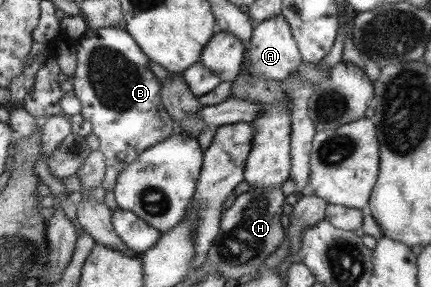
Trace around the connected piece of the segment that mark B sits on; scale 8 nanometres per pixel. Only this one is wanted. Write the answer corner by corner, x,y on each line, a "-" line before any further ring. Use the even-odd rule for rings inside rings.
110,26
102,27
98,31
87,30
75,42
77,68
71,79
74,86
72,93
80,100
82,117
92,123
93,133
99,139
99,151
104,154
105,176
101,187
105,192
112,192
121,172
128,169
143,151
176,133
177,125
161,99
162,82
150,70
149,56
141,50
133,35
122,27
-
117,153
127,153
127,156
122,162
116,162

